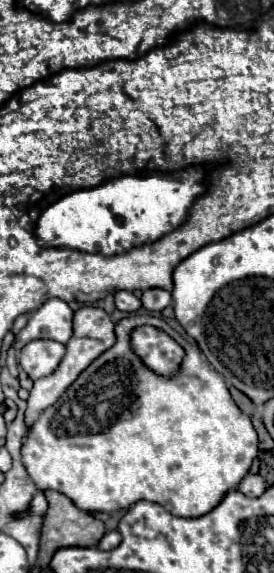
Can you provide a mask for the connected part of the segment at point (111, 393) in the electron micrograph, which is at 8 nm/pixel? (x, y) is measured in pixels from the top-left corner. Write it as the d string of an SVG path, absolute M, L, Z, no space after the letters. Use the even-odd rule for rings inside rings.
M134 315L134 317L128 317L128 319L122 319L118 325L116 325L116 345L110 347L108 351L104 351L96 361L92 361L80 375L78 379L68 387L68 393L64 393L64 397L50 405L48 409L44 409L38 419L32 423L32 427L28 429L26 433L26 439L22 443L22 449L20 449L20 455L22 455L22 465L28 473L28 477L36 483L38 489L42 491L60 491L64 493L66 497L70 497L74 501L74 505L82 511L88 511L88 513L110 513L110 511L118 511L118 509L128 509L130 505L138 503L138 501L152 501L152 503L160 503L168 513L176 515L176 517L200 517L200 515L206 515L208 511L212 511L220 499L224 499L224 495L232 489L238 487L240 479L244 479L244 475L248 475L250 471L250 465L252 461L256 459L258 455L258 435L252 427L252 421L248 415L244 415L238 405L234 403L226 383L224 383L224 377L206 361L206 357L200 353L200 349L196 347L196 343L192 343L188 337L176 333L164 319L160 317L152 317L152 315ZM140 325L152 325L156 329L162 329L166 335L170 335L176 343L182 345L184 349L184 359L178 367L178 373L172 375L172 377L164 377L164 375L156 375L152 369L148 369L142 359L134 353L134 349L130 347L130 333L140 327Z

